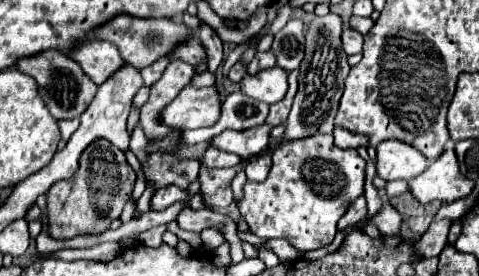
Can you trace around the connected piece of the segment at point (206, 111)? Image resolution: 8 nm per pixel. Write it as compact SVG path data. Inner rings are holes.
M193 85L183 91L163 109L163 123L175 129L211 127L221 115L221 97L217 87L197 89Z

